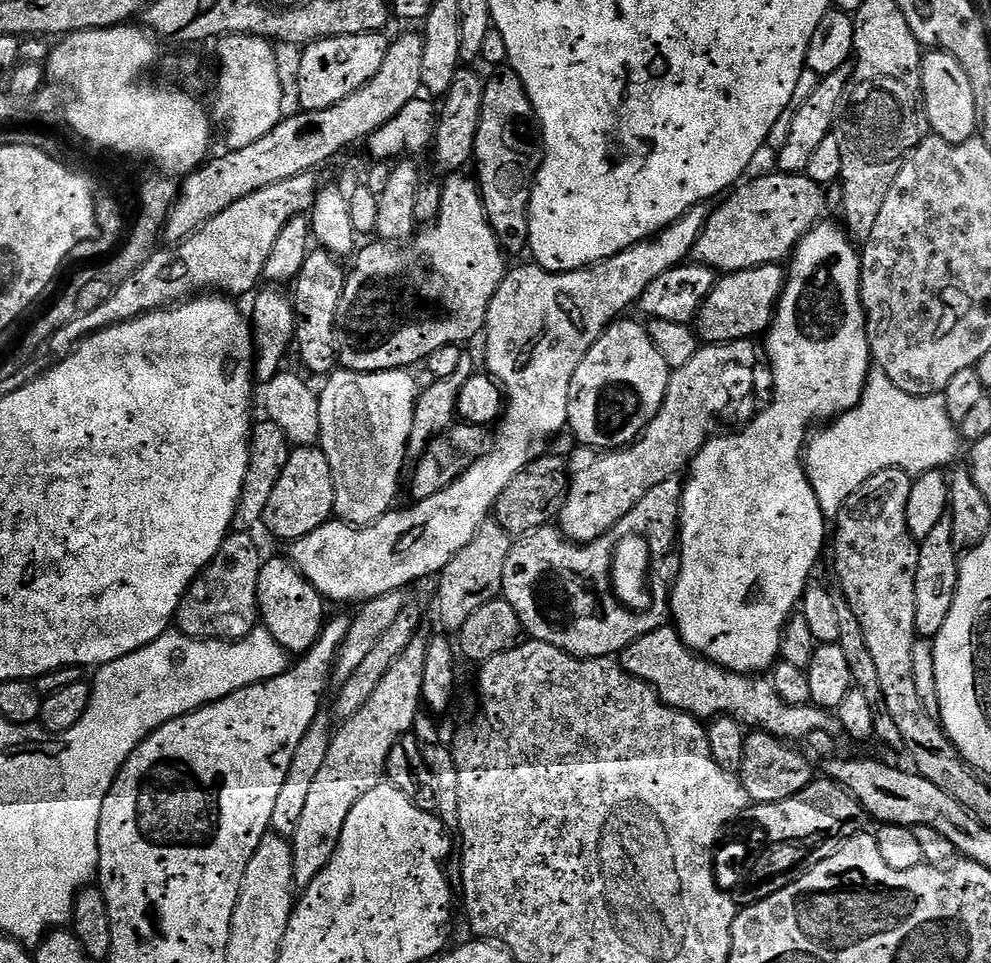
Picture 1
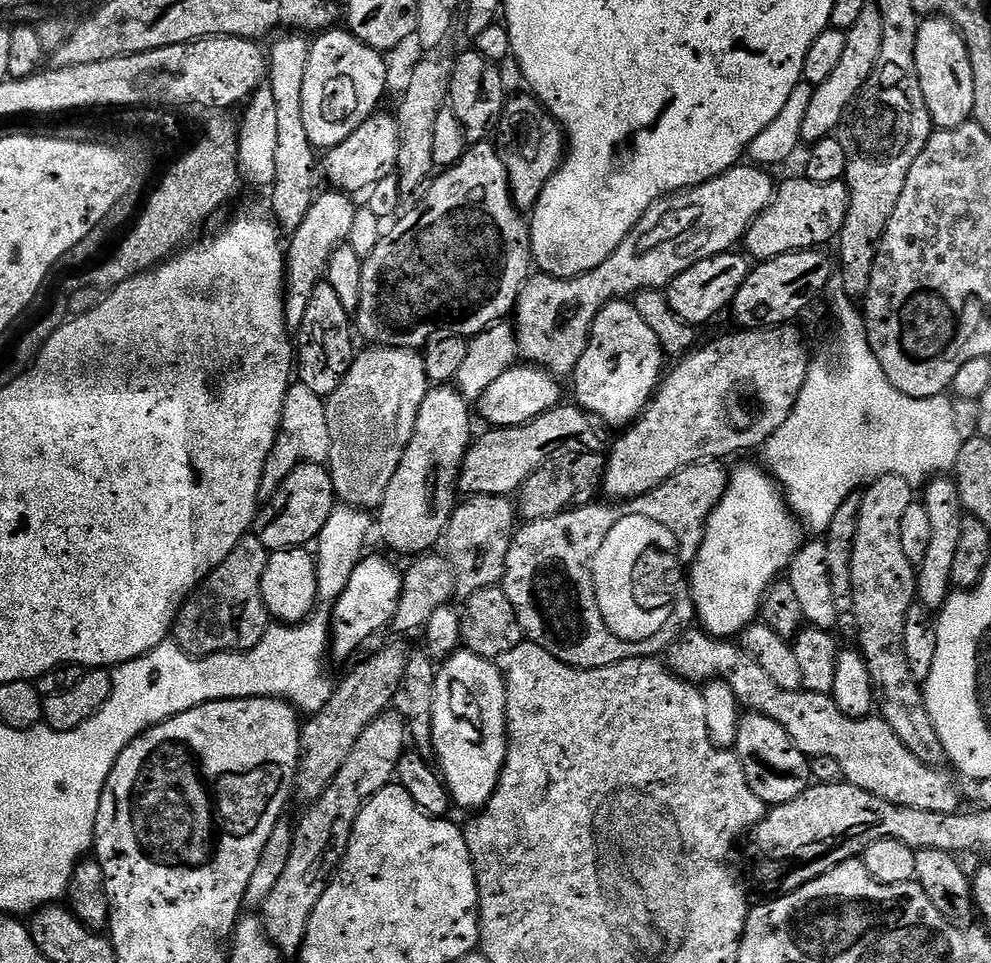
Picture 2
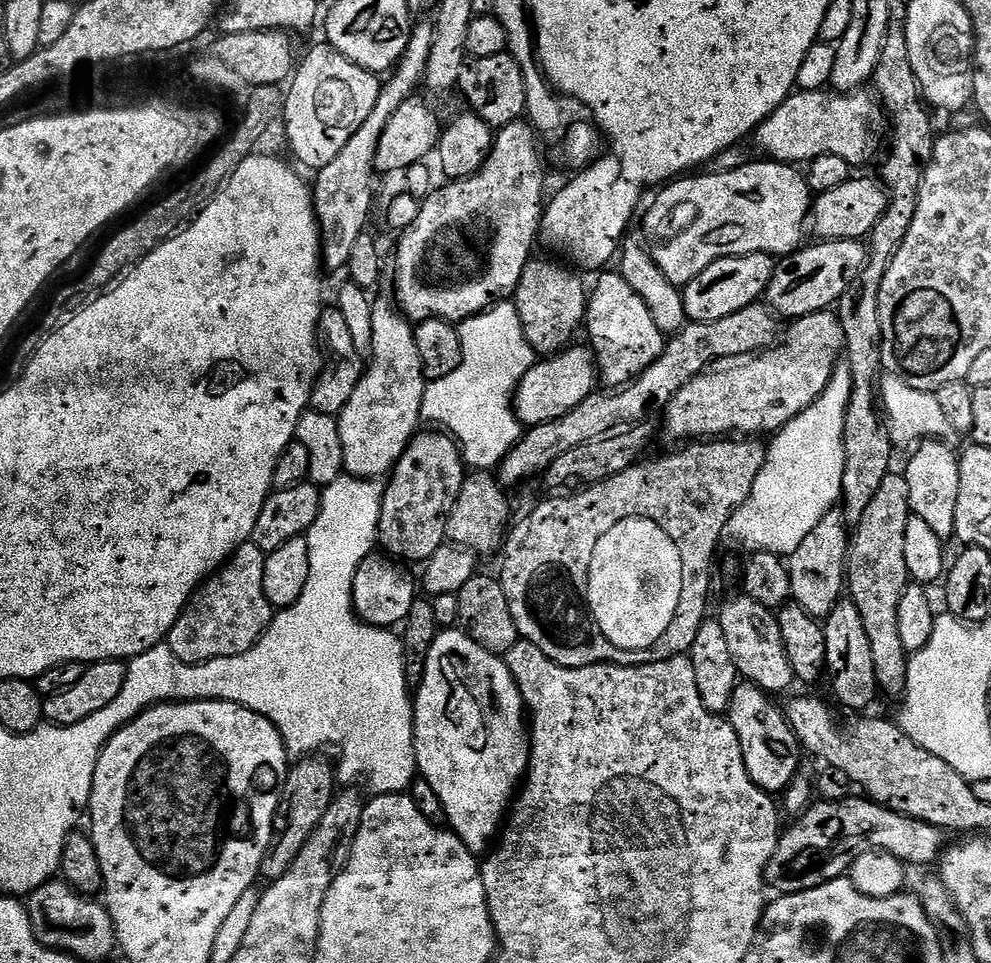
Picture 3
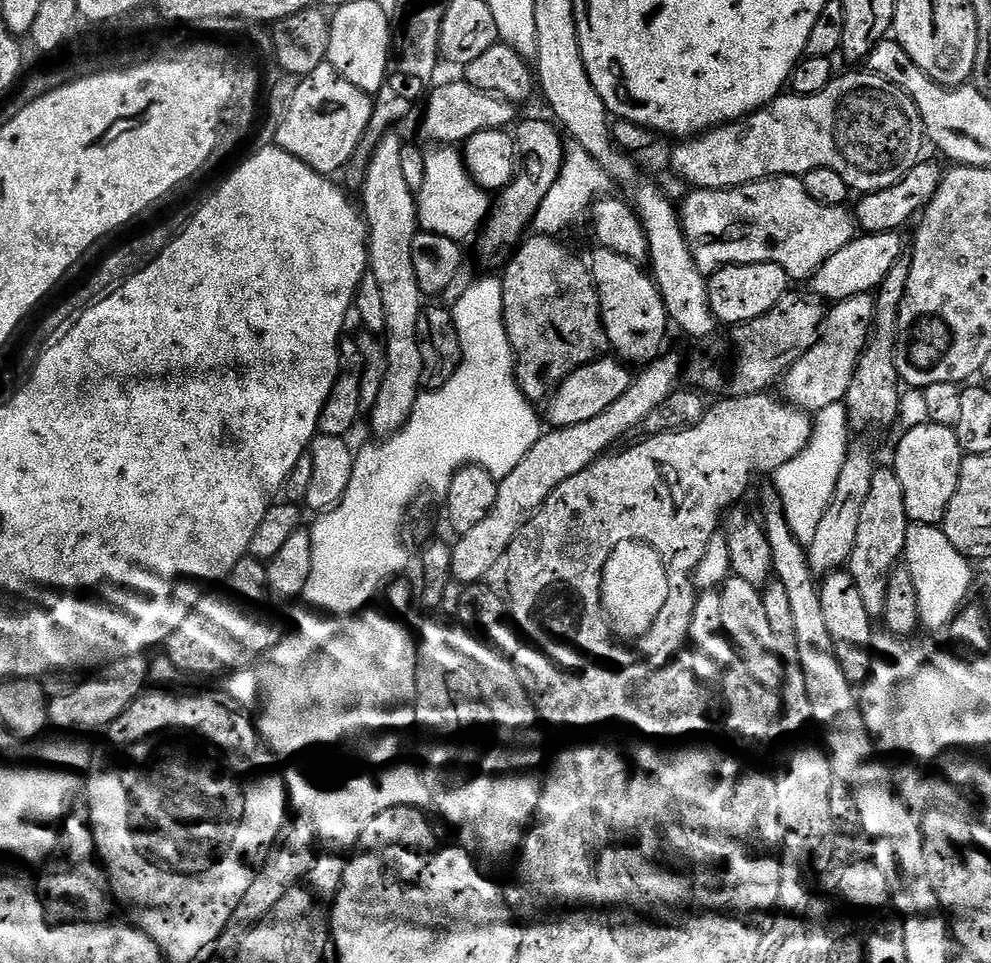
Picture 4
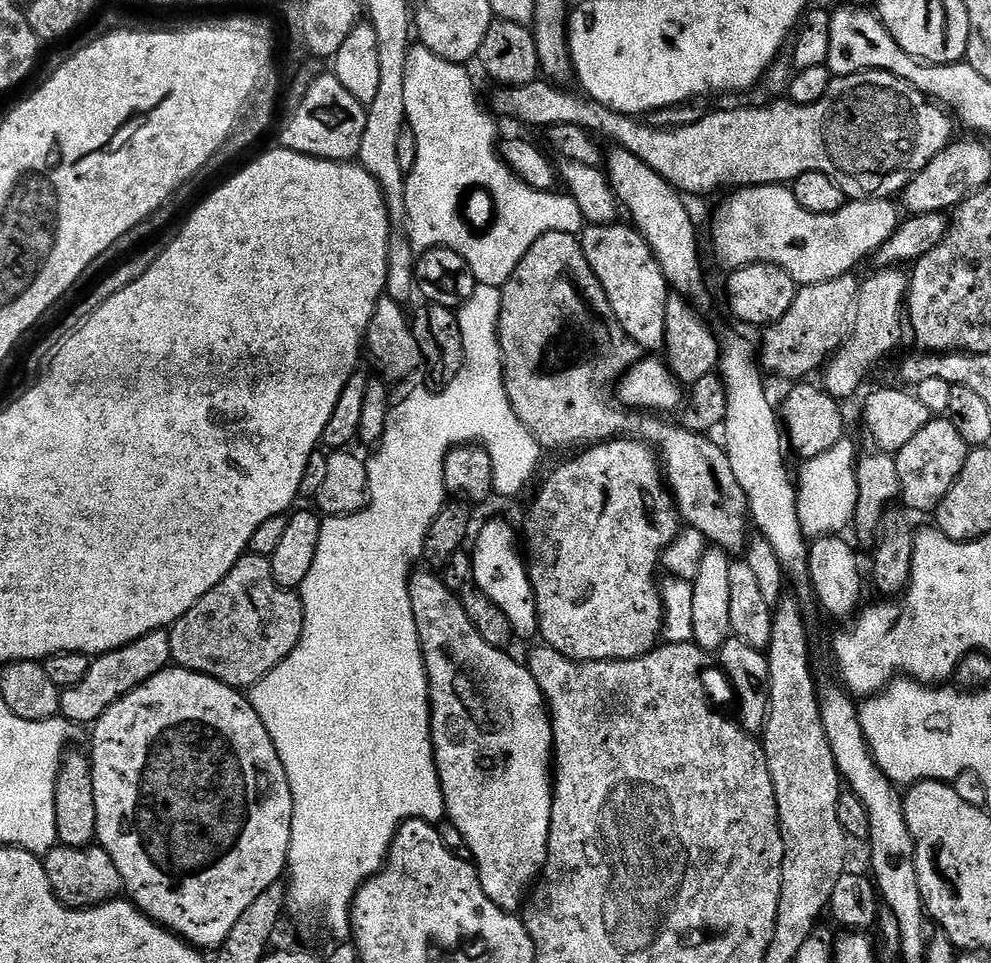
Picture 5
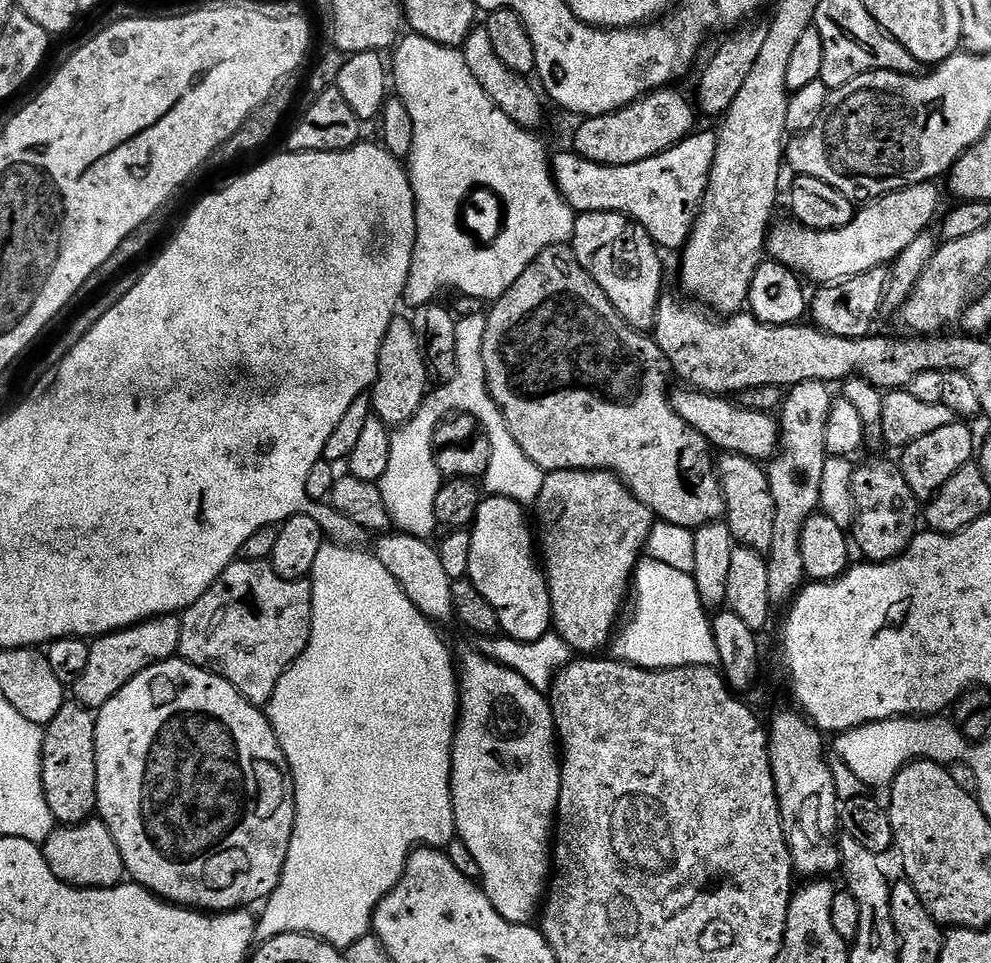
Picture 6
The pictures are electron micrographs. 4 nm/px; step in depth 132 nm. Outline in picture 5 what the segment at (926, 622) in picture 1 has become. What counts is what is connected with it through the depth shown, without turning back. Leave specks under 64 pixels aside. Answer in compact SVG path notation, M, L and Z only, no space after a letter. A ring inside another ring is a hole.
M934 418L926 426L922 426L922 430L918 430L918 434L914 434L914 438L910 438L910 442L906 442L906 446L895 453L900 483L899 499L904 500L903 507L909 513L935 513L942 498L946 498L950 486L954 486L958 474L962 474L962 466L969 451L968 444L962 442L958 430L954 430L947 418Z

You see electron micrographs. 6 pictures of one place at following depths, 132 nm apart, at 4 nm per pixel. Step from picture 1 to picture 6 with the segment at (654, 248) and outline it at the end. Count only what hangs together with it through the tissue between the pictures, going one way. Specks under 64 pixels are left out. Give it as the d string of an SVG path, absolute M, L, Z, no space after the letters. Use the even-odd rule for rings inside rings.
M929 182L901 188L898 192L890 192L878 200L865 203L851 222L834 230L814 230L804 224L796 223L792 218L787 218L788 220L782 221L781 224L780 221L773 223L768 234L767 255L777 260L779 264L785 264L791 272L803 274L809 281L824 280L820 282L848 280L866 270L891 265L892 261L898 258L898 254L902 254L902 250L906 250L906 246L910 246L914 238L918 238L918 234L929 231L928 223L935 218L936 211L940 208L940 192L936 187L935 183Z

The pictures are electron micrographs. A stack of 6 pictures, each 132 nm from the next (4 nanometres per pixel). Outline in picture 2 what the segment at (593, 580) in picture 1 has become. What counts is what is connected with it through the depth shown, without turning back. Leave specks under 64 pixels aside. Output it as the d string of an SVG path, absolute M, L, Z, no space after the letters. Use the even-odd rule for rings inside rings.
M702 460L699 464L683 468L645 496L623 502L593 502L573 506L557 516L530 520L517 527L506 554L502 587L518 614L518 622L524 627L525 637L554 654L554 658L575 668L601 668L630 658L656 658L667 653L668 647L693 627L696 620L691 587L686 589L684 606L676 606L676 614L672 614L670 624L662 630L662 634L658 634L652 642L638 644L636 648L624 642L620 644L604 628L598 600L592 594L596 550L622 520L642 516L652 522L656 520L662 526L670 526L686 544L689 562L694 563L702 546L706 522L728 489L730 472L724 466L718 460Z

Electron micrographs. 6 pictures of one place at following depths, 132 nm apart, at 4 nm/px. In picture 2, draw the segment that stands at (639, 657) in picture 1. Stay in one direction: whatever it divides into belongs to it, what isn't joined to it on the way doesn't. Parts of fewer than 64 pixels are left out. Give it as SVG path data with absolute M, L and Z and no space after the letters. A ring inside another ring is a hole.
M693 626L668 647L666 663L672 671L672 675L681 676L683 680L688 680L697 686L703 686L709 680L725 680L734 690L740 705L748 712L757 712L778 722L778 726L782 726L782 730L786 730L786 734L790 734L790 738L796 743L798 750L802 750L804 756L811 758L818 754L830 754L830 758L836 759L838 766L842 766L842 774L847 783L858 786L886 802L894 802L898 806L910 806L914 810L934 810L934 814L961 811L960 792L956 789L955 782L952 781L953 773L944 772L943 767L931 768L918 762L918 758L914 758L914 754L910 754L910 750L906 750L906 746L902 746L902 738L898 738L898 734L894 734L894 730L890 730L890 726L885 720L850 718L846 714L842 714L842 710L838 710L838 706L829 694L782 690L782 686L778 686L778 682L773 682L770 674L766 674L766 670L762 670L762 666L758 666L754 657L746 654L746 650L741 648L739 643L728 638L710 636L699 627Z

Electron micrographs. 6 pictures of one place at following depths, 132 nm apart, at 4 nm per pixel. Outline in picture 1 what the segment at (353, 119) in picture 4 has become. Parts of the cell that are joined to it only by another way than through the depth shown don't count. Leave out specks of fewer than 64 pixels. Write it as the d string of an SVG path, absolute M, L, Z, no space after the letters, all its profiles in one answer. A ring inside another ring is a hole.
M367 32L366 34L350 34L349 36L335 36L325 40L314 40L303 49L300 56L300 77L296 80L296 96L300 99L299 107L305 112L317 112L333 108L338 102L345 100L354 90L366 86L378 70L382 70L382 61L388 53L389 37L379 32Z

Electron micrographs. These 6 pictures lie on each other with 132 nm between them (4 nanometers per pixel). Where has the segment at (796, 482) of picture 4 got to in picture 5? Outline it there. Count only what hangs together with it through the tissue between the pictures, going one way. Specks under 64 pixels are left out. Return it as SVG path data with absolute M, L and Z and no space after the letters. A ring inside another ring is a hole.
M845 438L838 446L830 446L826 454L818 454L818 458L803 461L799 466L796 501L800 525L805 537L834 536L844 534L853 527L858 506L858 482L856 481L856 461L858 451Z

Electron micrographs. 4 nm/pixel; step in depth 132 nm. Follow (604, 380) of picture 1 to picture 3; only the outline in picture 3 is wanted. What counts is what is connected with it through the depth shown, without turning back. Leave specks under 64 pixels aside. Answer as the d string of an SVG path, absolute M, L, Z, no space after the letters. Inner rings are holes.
M608 270L601 276L604 277L597 282L596 289L591 289L588 297L586 333L592 339L590 347L596 355L599 379L603 383L605 380L609 389L619 390L637 380L664 353L666 338L658 326L654 326L646 302L634 294L619 271Z

